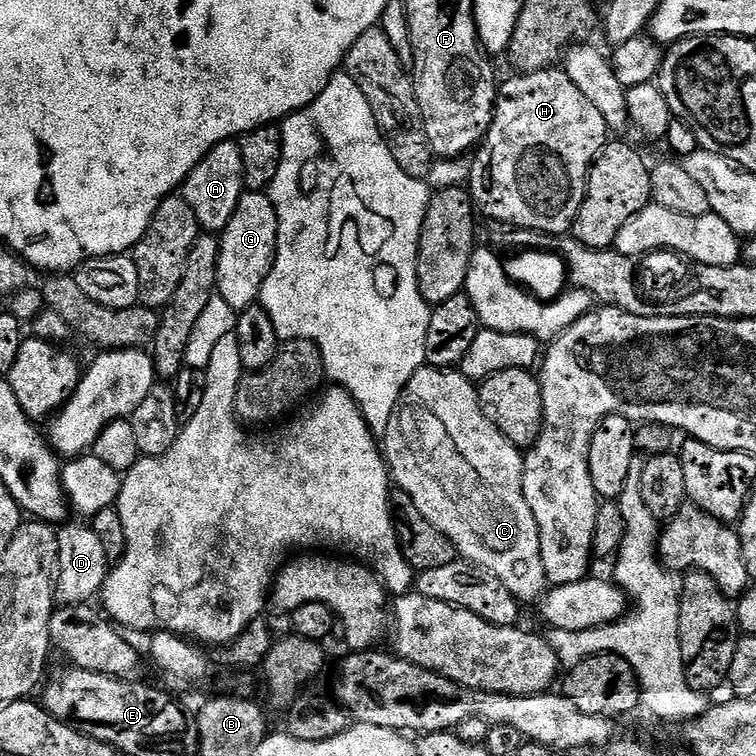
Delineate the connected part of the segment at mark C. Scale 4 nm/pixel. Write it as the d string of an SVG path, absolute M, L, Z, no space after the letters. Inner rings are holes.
M431 366L419 368L414 374L414 378L410 378L410 382L404 387L404 395L400 396L395 406L394 414L391 415L390 424L386 431L382 433L382 452L393 483L407 494L411 501L414 502L414 506L418 507L418 512L436 530L441 530L442 534L450 538L451 544L456 548L457 555L465 563L471 564L473 567L488 573L493 579L499 581L500 584L506 587L509 594L516 597L517 601L525 602L524 600L533 600L533 602L536 602L543 597L546 589L549 587L549 582L544 573L544 567L542 566L542 550L540 549L538 522L534 518L534 510L530 510L530 502L526 502L526 498L524 497L524 487L522 486L522 478L524 477L524 452L517 448L515 444L511 444L484 417L484 412L480 408L478 399L478 388L473 381L464 379L464 375L459 370L445 370Z

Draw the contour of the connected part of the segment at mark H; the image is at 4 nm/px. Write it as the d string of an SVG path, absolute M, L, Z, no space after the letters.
M559 67L516 74L513 80L499 85L496 111L492 114L486 143L472 160L472 203L490 219L509 224L509 229L538 232L549 238L563 237L573 231L588 189L592 163L609 140L606 119Z

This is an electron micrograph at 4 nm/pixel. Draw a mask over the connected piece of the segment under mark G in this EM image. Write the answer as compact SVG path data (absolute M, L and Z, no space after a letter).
M260 190L245 191L219 243L216 294L234 311L244 311L259 299L261 284L276 256L277 214L267 194Z

